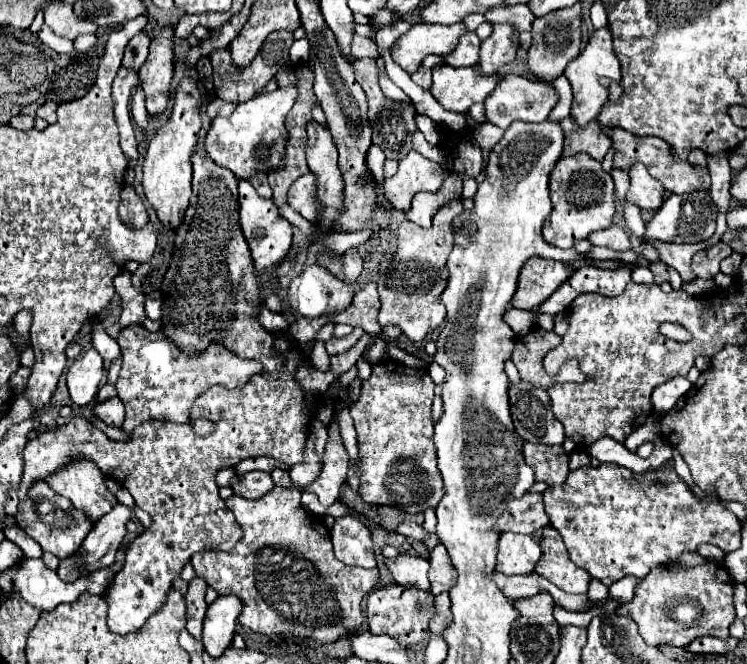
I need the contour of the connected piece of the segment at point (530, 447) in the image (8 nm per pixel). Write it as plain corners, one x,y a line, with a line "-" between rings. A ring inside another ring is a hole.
524,443
524,459
534,469
536,481
552,485
562,485
568,475
568,455
562,445
550,447
542,443

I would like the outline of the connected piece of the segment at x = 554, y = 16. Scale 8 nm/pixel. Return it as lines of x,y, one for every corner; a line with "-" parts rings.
580,3
552,11
540,19
534,21
532,25
532,47
528,51
528,69
540,77
542,81
554,81
558,75
564,73
566,65
578,57
580,53

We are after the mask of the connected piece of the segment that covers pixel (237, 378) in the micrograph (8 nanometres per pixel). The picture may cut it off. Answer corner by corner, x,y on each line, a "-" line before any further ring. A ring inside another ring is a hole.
128,325
120,331
118,345
122,349
122,369
116,383
118,397
126,405
126,421
122,429
132,431
148,419
164,419
186,423
190,407
198,395
210,385
224,385
228,389
242,387
252,375
260,373
260,365
252,359
240,359
218,343
208,345
200,357
184,355
162,333
150,333
142,325

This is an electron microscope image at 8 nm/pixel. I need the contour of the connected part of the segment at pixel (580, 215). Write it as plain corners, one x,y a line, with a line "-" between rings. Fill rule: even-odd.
578,153
572,157
562,157
556,163
556,169
550,175
550,199
552,199
552,213
546,219
542,235
548,243
570,249
576,241
586,239
590,233
608,229
612,225
612,217
616,213
614,191
612,191
612,177
602,169
602,163

